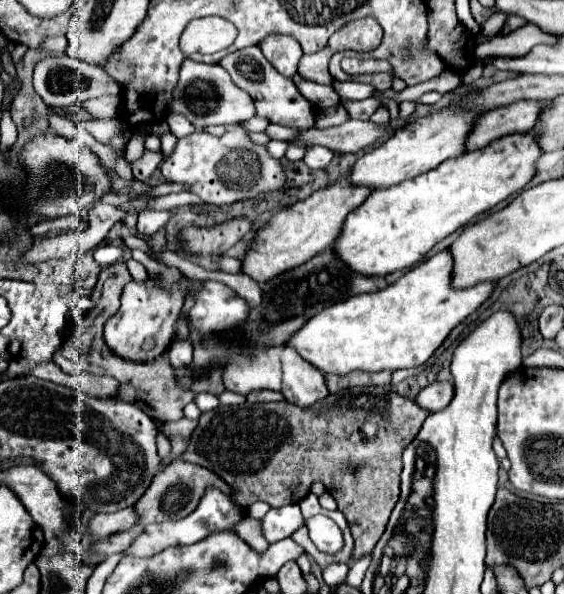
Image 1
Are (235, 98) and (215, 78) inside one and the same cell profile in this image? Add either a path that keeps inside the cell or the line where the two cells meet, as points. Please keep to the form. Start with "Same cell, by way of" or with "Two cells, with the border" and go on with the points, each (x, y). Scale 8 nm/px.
Same cell, by way of (225, 88)

